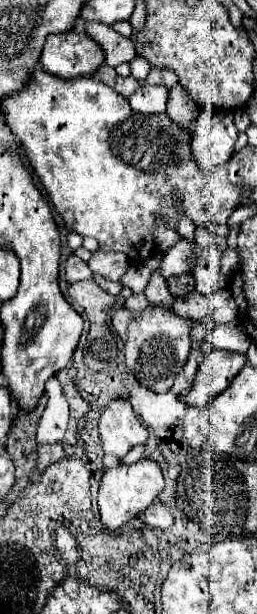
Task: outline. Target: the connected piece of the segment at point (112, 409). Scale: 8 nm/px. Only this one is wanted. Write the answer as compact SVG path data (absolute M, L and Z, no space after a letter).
M117 397L105 405L99 417L99 437L105 455L121 459L131 447L147 441L147 429L137 419L131 401Z

